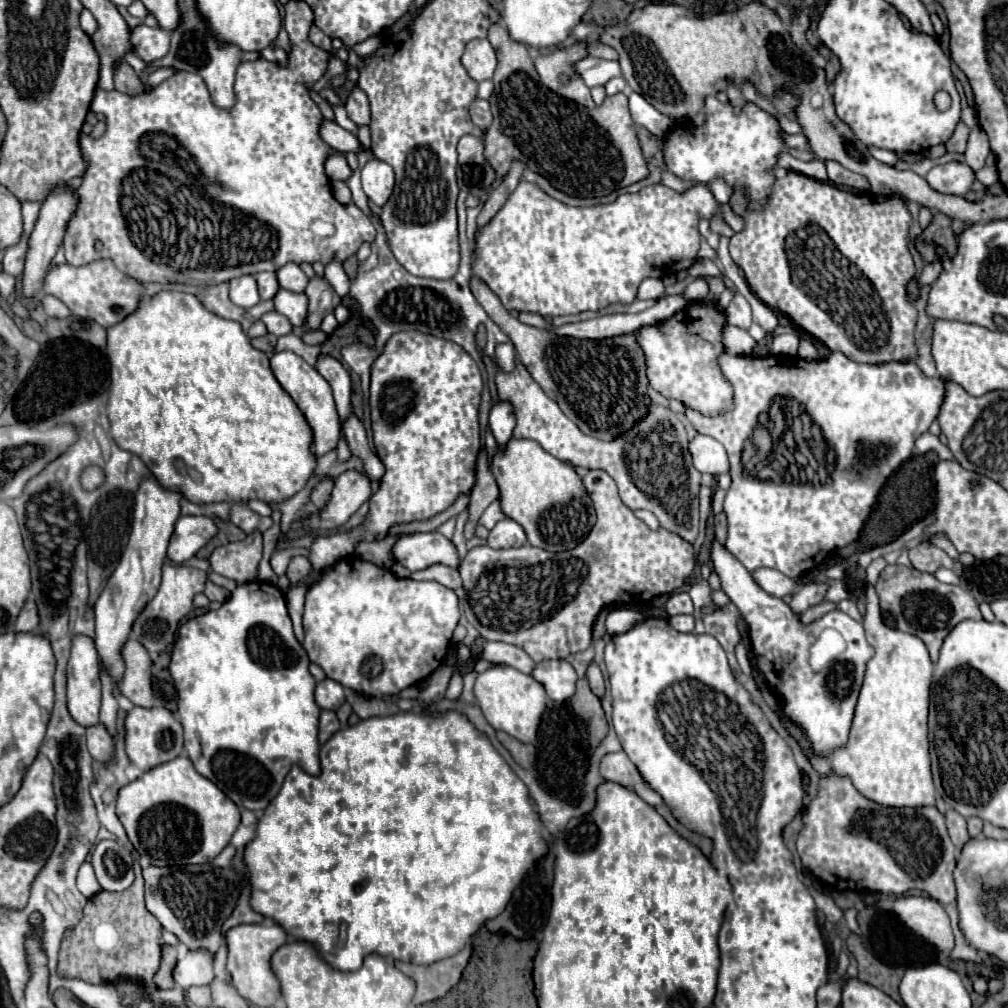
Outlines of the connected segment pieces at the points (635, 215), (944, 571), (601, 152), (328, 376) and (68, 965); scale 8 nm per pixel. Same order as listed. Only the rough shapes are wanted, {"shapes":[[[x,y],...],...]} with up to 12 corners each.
{"shapes":[[[519,182],[471,268],[507,310],[631,304],[697,260],[707,186],[575,208]],[[949,568],[935,570],[935,576],[943,584],[961,584],[959,576]],[[527,46],[497,52],[485,156],[571,196],[649,176],[625,94],[589,110],[545,88]],[[329,354],[315,368],[331,384],[343,422],[351,412],[351,378]],[[143,876],[89,898],[57,974],[155,988],[163,926]]]}

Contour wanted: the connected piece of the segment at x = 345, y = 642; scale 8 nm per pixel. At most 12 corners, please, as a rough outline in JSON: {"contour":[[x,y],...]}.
{"contour":[[355,554],[305,596],[327,678],[397,694],[443,662],[453,590]]}

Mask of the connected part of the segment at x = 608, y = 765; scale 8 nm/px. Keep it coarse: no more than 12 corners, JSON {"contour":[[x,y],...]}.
{"contour":[[625,752],[607,754],[601,776],[633,788],[647,804],[663,804]]}

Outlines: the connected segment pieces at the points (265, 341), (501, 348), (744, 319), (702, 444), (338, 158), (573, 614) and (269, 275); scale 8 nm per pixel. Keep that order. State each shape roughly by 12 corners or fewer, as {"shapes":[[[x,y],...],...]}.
{"shapes":[[[271,334],[253,338],[253,344],[261,352],[273,352],[277,338]],[[497,344],[495,356],[501,370],[511,372],[515,366],[513,344]],[[739,292],[727,306],[727,322],[751,326],[751,306]],[[697,434],[689,442],[693,466],[713,476],[729,472],[725,448]],[[331,152],[325,174],[331,180],[347,180],[351,168],[345,154]],[[589,474],[577,548],[471,548],[463,610],[535,662],[591,646],[609,604],[675,592],[693,546]],[[275,272],[255,274],[261,300],[277,294]]]}

